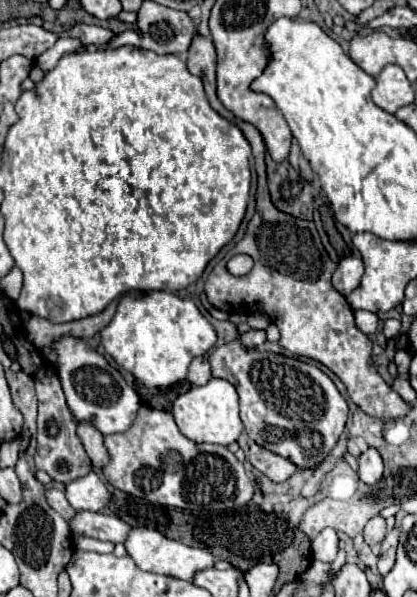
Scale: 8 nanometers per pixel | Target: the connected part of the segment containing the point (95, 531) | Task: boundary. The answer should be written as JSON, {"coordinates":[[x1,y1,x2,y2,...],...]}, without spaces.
{"coordinates":[[77,511,69,519,69,529,75,537,83,535,111,543,123,543,125,535,129,533,129,525,117,515,103,515,93,511]]}

